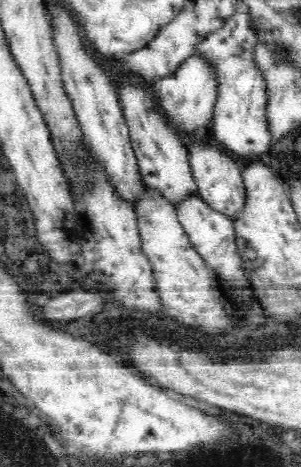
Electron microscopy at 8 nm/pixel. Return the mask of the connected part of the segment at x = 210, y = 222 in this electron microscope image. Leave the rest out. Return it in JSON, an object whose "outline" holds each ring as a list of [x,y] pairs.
{"outline":[[[198,193],[193,197],[187,197],[187,199],[179,201],[179,204],[175,207],[180,224],[188,235],[188,239],[196,248],[196,252],[204,259],[204,263],[219,275],[221,281],[225,281],[229,287],[233,287],[233,295],[237,295],[247,305],[251,305],[253,289],[251,289],[251,283],[247,279],[246,269],[241,267],[243,258],[239,256],[239,250],[235,243],[236,235],[233,222],[224,213],[215,212],[208,207]]]}

